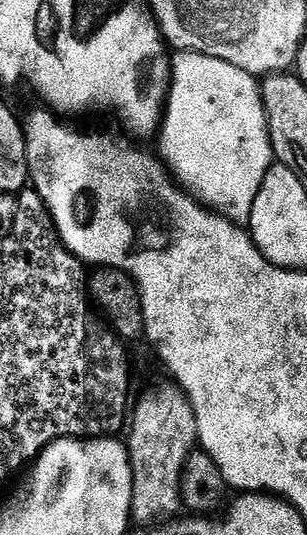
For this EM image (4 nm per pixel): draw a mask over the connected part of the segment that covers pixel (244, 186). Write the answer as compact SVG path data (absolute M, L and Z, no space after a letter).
M190 50L174 53L160 134L159 157L171 171L177 185L196 202L216 210L224 218L238 224L248 223L263 176L267 176L275 162L258 79L243 68L235 68L235 64L227 64L227 60L219 60L215 56L196 54Z

